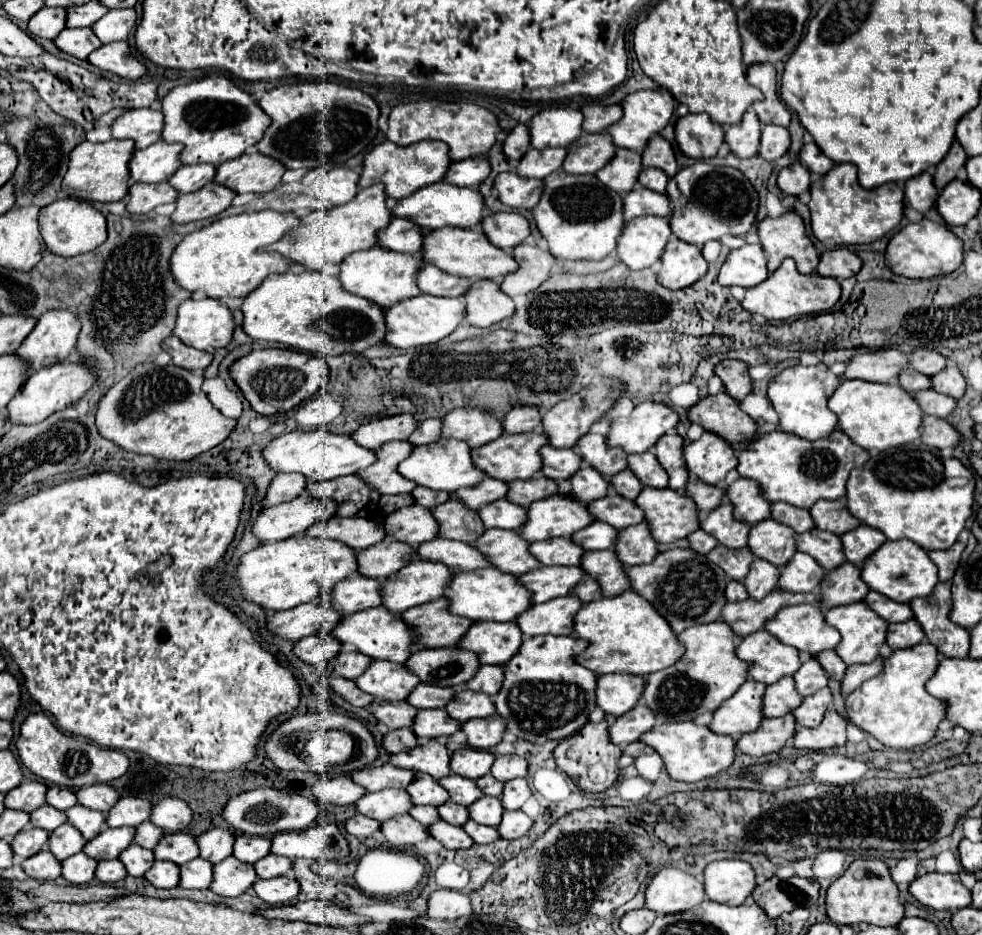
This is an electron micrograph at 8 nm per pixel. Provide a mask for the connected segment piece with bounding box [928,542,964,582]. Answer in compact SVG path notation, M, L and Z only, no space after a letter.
M956 542L954 546L950 546L946 552L930 552L930 560L936 564L938 568L938 580L940 582L948 582L954 576L954 570L958 566L958 560L964 552L964 544Z

